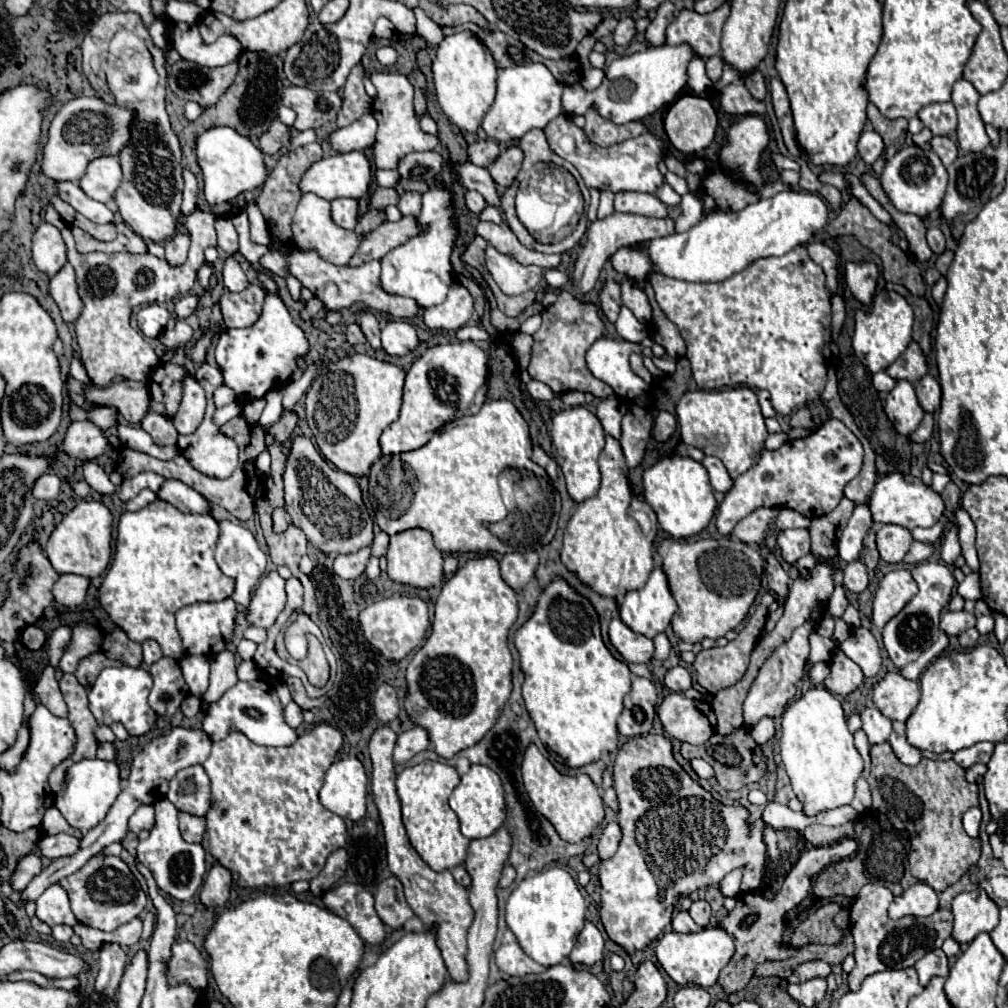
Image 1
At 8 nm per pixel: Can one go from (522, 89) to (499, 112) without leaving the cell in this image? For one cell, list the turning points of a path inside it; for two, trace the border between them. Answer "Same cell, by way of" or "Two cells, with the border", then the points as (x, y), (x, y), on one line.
Same cell, by way of (513, 103)

